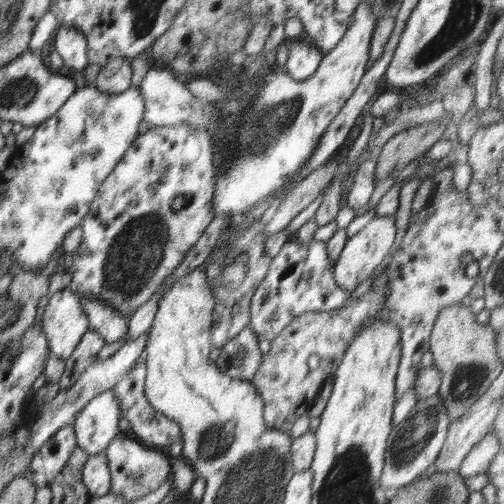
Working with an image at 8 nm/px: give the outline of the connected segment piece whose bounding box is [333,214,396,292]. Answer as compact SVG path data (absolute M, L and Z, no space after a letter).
M376 214L366 226L362 226L358 234L347 239L339 260L333 268L335 283L344 290L349 290L350 292L355 290L357 286L360 286L374 272L376 266L380 265L382 260L386 258L394 244L394 238L396 238L394 214L387 216Z

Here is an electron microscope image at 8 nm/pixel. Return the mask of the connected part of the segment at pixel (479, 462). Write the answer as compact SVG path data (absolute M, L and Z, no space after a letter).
M492 430L476 446L473 446L457 471L464 477L485 473L500 449L499 438Z

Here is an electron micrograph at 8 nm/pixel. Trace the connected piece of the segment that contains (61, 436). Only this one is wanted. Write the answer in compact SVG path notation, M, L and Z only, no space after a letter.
M66 424L54 433L32 457L30 469L36 488L49 486L66 466L71 452L77 447L74 425Z

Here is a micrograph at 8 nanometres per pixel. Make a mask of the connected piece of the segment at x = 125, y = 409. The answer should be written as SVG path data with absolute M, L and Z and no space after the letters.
M143 352L131 371L124 376L118 384L115 384L112 390L116 394L116 399L121 406L121 418L127 418L130 422L132 432L138 436L138 440L146 446L166 446L170 447L174 442L181 440L181 428L177 422L170 420L165 414L154 410L146 399L145 376L147 373L147 358Z

